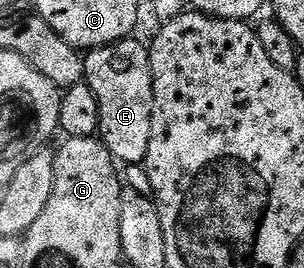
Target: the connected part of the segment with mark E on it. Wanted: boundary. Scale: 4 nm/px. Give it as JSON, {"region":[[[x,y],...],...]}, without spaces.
{"region":[[[135,39],[120,40],[108,47],[92,49],[86,53],[83,64],[84,81],[96,95],[101,108],[99,138],[118,163],[140,164],[148,154],[149,133],[152,129],[153,86],[150,49]]]}

